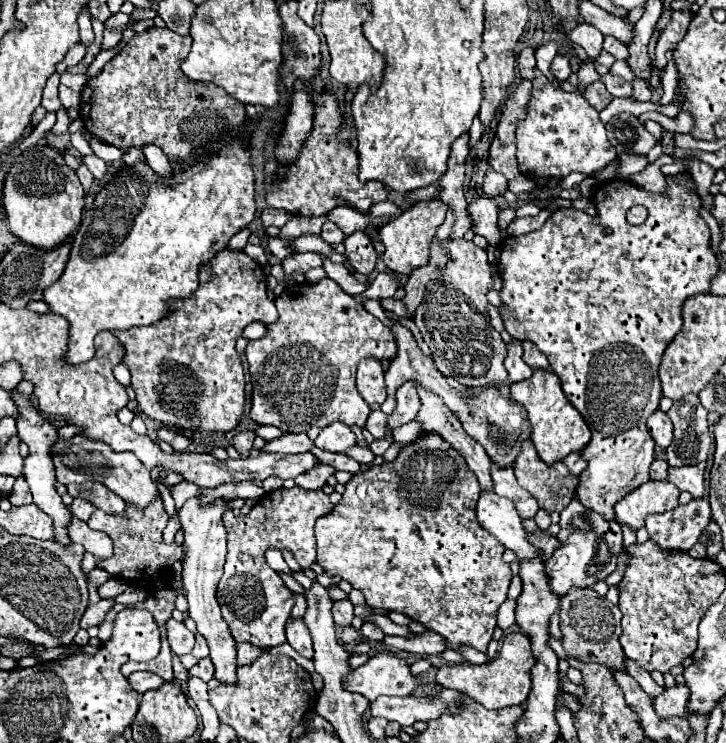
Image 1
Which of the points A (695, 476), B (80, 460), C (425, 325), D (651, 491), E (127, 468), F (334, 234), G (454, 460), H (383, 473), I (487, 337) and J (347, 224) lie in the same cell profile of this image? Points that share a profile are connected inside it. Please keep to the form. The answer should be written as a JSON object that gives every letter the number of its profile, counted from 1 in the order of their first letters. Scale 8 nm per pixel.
{"A":1,"B":2,"C":3,"D":4,"E":2,"F":5,"G":6,"H":6,"I":3,"J":7}

